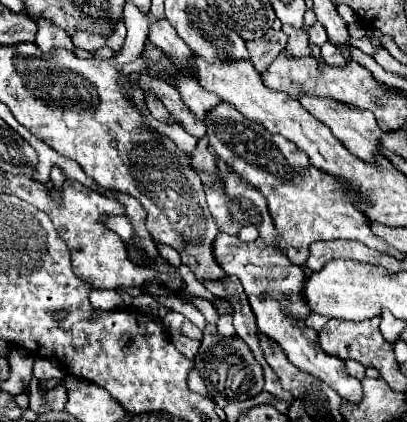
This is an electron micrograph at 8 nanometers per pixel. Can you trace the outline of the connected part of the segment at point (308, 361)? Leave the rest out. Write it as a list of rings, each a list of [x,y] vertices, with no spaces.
[[[271,215],[263,217],[263,225],[259,227],[259,233],[261,233],[263,241],[257,239],[253,243],[239,241],[237,237],[215,237],[215,243],[213,243],[215,261],[223,267],[223,271],[227,275],[239,277],[239,281],[245,287],[245,295],[249,297],[249,305],[257,319],[259,331],[263,331],[265,335],[275,339],[283,347],[285,355],[289,357],[289,361],[293,365],[297,365],[299,369],[325,381],[333,391],[339,393],[341,399],[359,403],[363,397],[361,381],[351,377],[345,371],[345,361],[341,361],[339,357],[327,355],[325,351],[321,353],[319,339],[317,339],[319,333],[305,325],[305,319],[311,315],[311,309],[301,291],[305,287],[305,279],[307,279],[305,271],[299,265],[293,265],[285,257],[283,251],[277,251],[277,249],[273,249],[273,253],[265,251],[265,239],[277,241],[277,237],[279,237],[279,231],[275,229]]]

